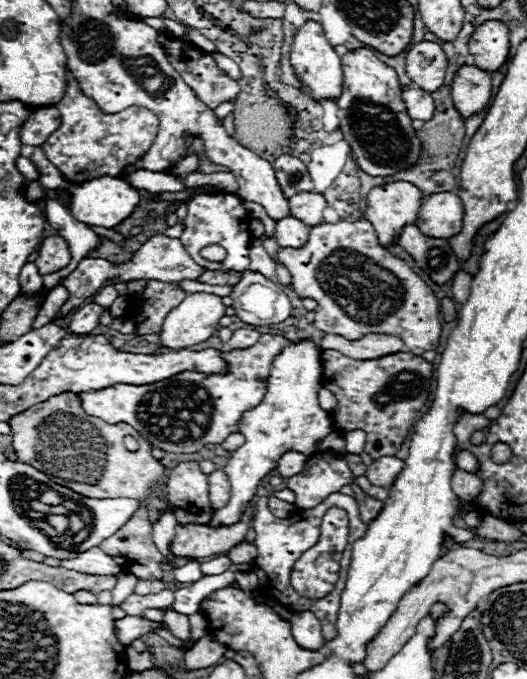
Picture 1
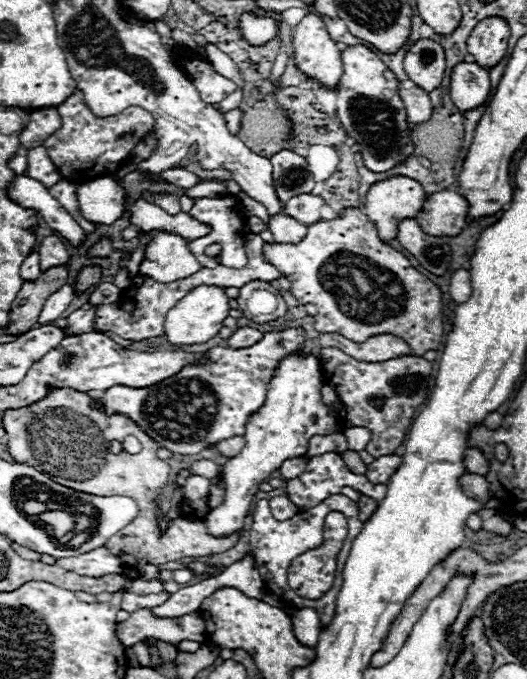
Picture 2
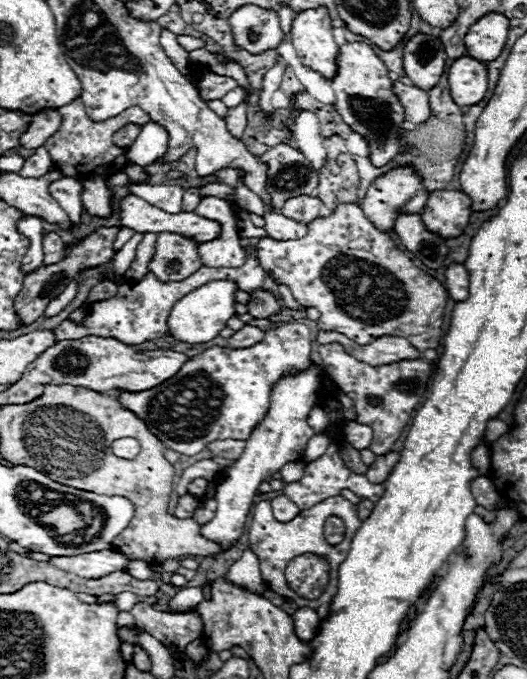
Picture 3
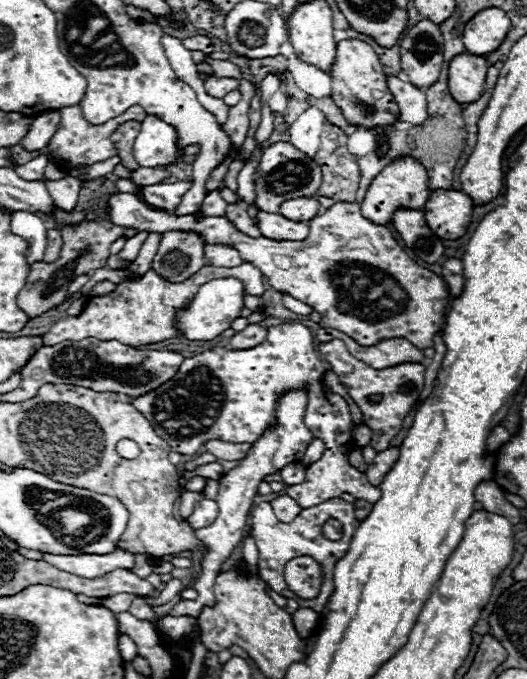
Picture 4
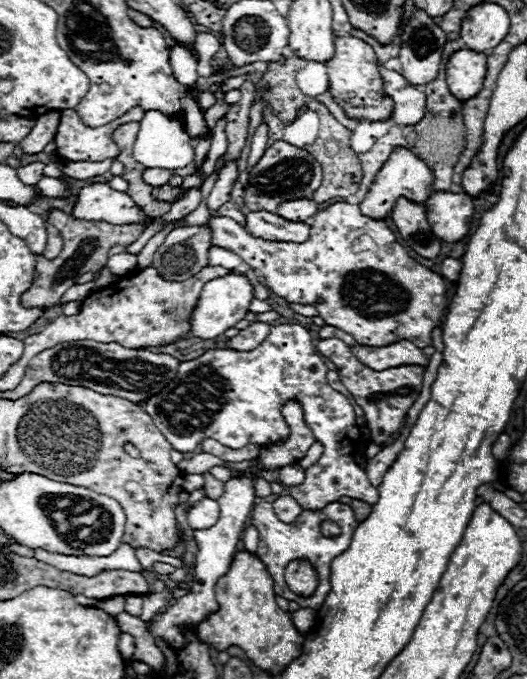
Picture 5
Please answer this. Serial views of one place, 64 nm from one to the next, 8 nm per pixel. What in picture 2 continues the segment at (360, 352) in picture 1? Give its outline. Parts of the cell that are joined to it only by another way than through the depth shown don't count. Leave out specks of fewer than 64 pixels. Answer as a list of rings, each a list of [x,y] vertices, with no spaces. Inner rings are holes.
[[[326,332],[318,336],[322,346],[334,346],[340,348],[342,352],[346,352],[352,358],[358,358],[362,362],[386,362],[390,358],[396,356],[408,356],[412,354],[410,346],[406,344],[406,340],[392,336],[392,334],[380,334],[380,336],[372,336],[366,342],[358,344],[352,342],[336,332]]]

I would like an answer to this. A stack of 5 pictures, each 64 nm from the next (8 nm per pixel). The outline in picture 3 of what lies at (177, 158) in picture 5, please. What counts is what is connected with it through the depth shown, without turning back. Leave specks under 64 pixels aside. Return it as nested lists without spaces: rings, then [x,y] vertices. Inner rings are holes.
[[[150,120],[146,126],[142,126],[126,158],[138,166],[150,166],[158,158],[162,158],[166,150],[168,150],[168,130],[158,122]]]

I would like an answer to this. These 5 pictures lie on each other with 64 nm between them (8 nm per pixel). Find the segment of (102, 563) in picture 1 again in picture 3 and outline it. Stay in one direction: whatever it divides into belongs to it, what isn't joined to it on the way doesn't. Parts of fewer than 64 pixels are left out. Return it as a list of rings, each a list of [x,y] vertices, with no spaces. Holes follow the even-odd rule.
[[[114,550],[88,552],[80,556],[50,556],[50,564],[56,568],[66,568],[66,572],[78,576],[106,576],[116,570],[126,570],[128,558]]]

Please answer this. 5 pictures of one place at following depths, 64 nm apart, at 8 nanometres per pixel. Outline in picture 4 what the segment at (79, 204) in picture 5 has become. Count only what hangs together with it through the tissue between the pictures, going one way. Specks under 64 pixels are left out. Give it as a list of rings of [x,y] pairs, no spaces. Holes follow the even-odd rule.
[[[118,192],[108,196],[106,212],[110,214],[110,222],[126,228],[146,230],[146,232],[166,232],[166,230],[194,230],[198,232],[206,244],[230,244],[238,248],[244,262],[254,264],[260,268],[260,272],[268,278],[268,284],[284,294],[290,294],[292,298],[312,306],[316,312],[322,314],[320,326],[322,328],[338,328],[340,332],[346,332],[358,344],[371,346],[378,344],[378,340],[386,340],[390,336],[406,336],[412,344],[418,344],[418,348],[432,348],[434,334],[442,330],[444,324],[444,310],[448,306],[448,286],[446,282],[436,276],[434,272],[418,266],[394,240],[392,232],[386,226],[374,224],[368,218],[360,214],[358,204],[350,202],[338,202],[330,206],[324,214],[318,214],[310,220],[310,236],[306,240],[294,242],[294,240],[270,240],[264,236],[250,238],[244,232],[240,232],[234,222],[230,222],[224,216],[206,216],[202,220],[196,220],[194,214],[188,216],[174,216],[160,210],[150,210],[148,204],[142,204],[134,194]]]

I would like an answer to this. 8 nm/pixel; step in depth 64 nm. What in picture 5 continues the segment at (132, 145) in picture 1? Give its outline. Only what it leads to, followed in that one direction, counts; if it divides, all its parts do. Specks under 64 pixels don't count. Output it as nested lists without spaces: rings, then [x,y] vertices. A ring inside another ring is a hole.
[[[140,106],[136,108],[130,108],[124,116],[116,118],[114,122],[106,124],[106,126],[98,126],[98,128],[88,128],[80,122],[78,114],[74,110],[64,110],[62,112],[62,118],[60,118],[60,126],[58,126],[58,132],[56,132],[56,150],[62,158],[66,160],[74,160],[74,162],[102,162],[106,158],[116,158],[118,156],[118,146],[112,138],[114,130],[122,124],[128,124],[128,122],[140,122],[144,118],[144,110]]]

